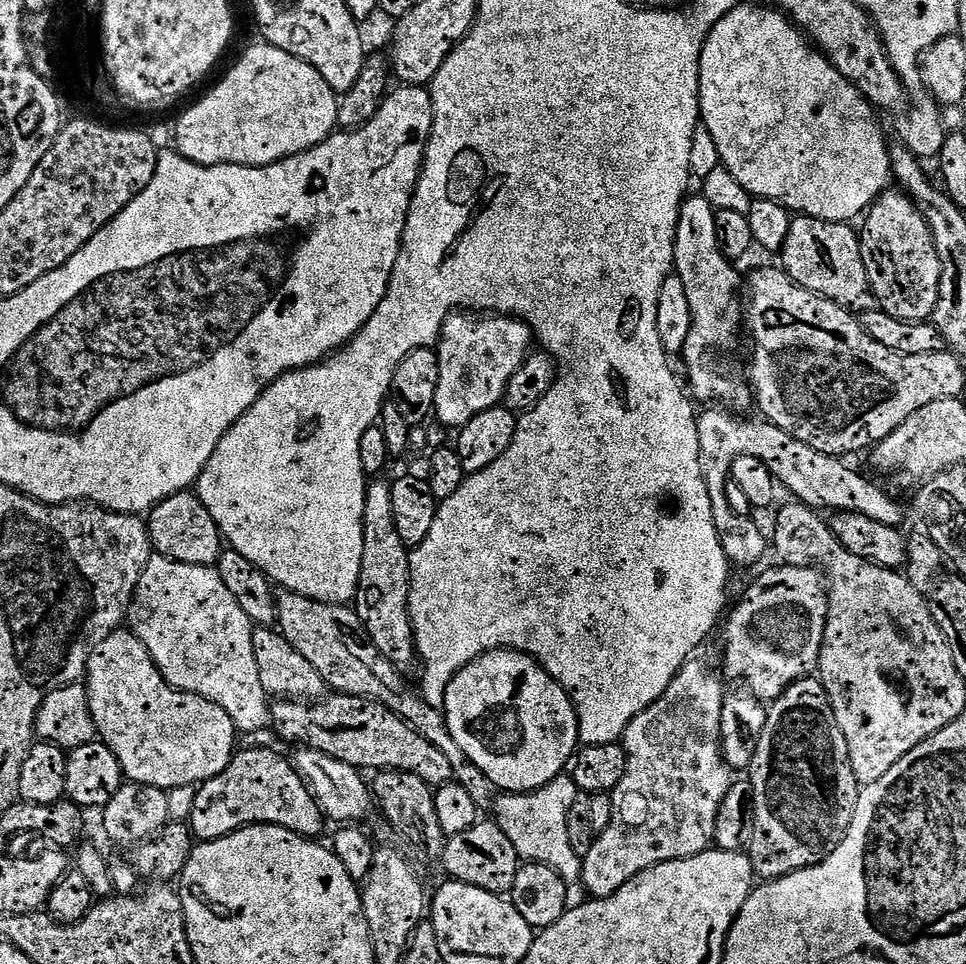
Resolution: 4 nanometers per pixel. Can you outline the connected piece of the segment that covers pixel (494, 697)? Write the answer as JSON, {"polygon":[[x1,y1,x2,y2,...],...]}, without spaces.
{"polygon":[[493,648,492,651,483,652,475,660,470,661,465,666,460,667,448,683,442,684,442,688,438,688,438,692,434,694,434,684,432,680,432,670,423,669,420,688,422,689,421,697,425,703,430,704,434,708,444,709,444,724,448,727,448,736,454,743,460,747,460,752,464,756,468,756,471,752,480,752,473,758,472,764,493,784,501,793,531,793,532,791,543,789,551,785,557,779,560,773,565,771,565,764,568,756,573,751,573,745,568,745,568,735,576,732,576,716,573,712,572,702,568,698,567,692,564,691,562,685,550,675,533,656,529,656,525,652,515,651,511,648]]}

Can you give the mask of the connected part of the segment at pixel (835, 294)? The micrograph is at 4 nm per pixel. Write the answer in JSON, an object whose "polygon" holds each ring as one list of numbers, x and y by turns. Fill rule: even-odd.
{"polygon":[[803,214,793,220,787,225,787,236,782,247,783,270,798,286,840,305,855,306,863,298,868,284,870,288,870,272,864,269,864,256,860,253,860,240,852,229,853,225,839,220,819,220]]}

